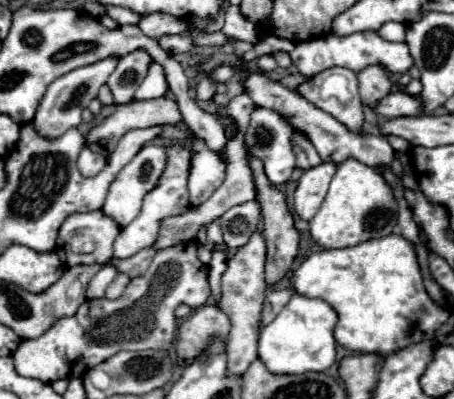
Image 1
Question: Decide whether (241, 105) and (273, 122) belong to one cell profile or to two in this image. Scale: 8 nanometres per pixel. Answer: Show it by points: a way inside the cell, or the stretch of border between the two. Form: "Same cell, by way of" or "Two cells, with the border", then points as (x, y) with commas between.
Two cells, with the border (242, 140), (245, 138), (246, 128), (248, 127), (249, 119), (251, 118), (252, 112), (254, 111), (254, 108), (257, 107)

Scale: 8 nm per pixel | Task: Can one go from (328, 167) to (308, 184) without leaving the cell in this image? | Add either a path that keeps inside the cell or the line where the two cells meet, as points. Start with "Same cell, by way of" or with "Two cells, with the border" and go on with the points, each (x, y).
Same cell, by way of (318, 177)

